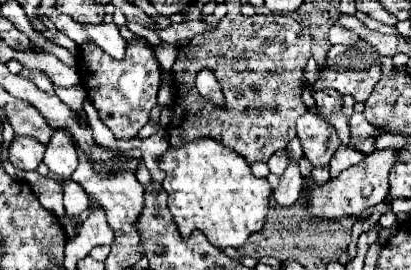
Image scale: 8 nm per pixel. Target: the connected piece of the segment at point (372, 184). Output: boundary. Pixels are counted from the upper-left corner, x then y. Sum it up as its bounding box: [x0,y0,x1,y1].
[301,148,395,218]

